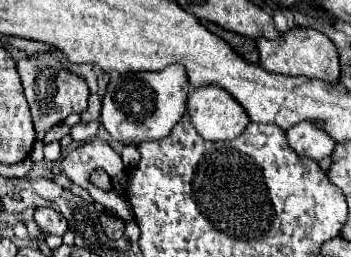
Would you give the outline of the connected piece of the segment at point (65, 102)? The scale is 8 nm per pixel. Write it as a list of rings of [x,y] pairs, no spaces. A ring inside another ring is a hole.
[[[34,53],[26,59],[20,59],[16,63],[20,79],[22,79],[22,87],[24,87],[24,95],[28,99],[30,111],[32,111],[32,121],[34,121],[34,129],[38,139],[44,139],[46,131],[58,123],[62,123],[68,115],[72,113],[82,113],[88,107],[88,97],[90,97],[90,89],[84,77],[70,73],[68,69],[62,67],[60,59],[54,57],[54,53]]]

